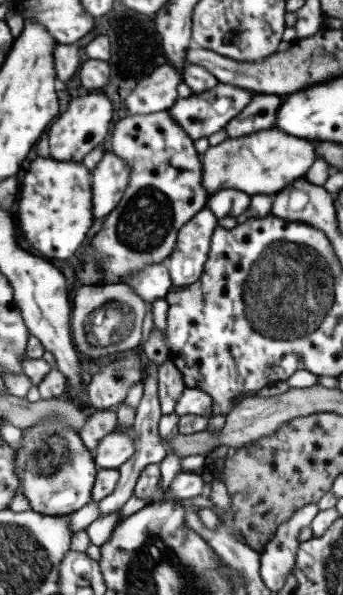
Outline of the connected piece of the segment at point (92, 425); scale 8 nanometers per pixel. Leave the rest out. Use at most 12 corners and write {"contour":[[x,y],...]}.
{"contour":[[116,410],[89,414],[79,433],[94,451],[118,427]]}

